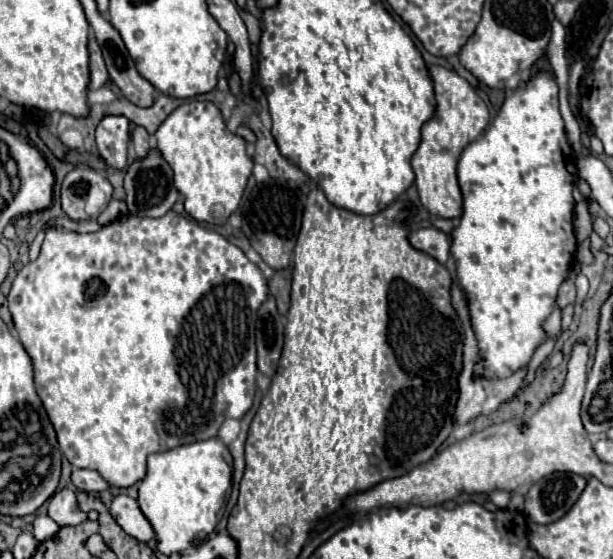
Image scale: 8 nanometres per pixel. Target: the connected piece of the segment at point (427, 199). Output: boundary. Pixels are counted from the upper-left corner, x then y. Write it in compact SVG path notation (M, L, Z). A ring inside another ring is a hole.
M439 65L429 69L435 83L437 111L435 117L421 129L421 145L411 159L415 173L415 185L423 207L441 219L457 219L463 213L463 197L457 185L457 161L467 143L475 141L489 123L489 111L477 91L455 71Z

